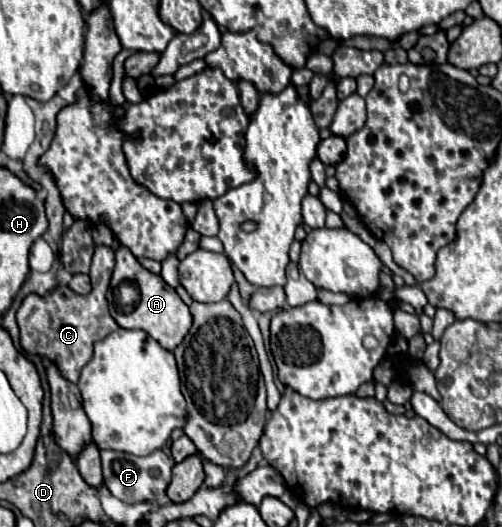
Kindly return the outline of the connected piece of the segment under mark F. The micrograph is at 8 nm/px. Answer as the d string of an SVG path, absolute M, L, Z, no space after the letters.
M102 450L102 472L104 472L104 484L112 492L112 496L120 498L126 504L138 504L138 502L166 502L166 486L170 484L170 472L174 462L162 452L156 450L148 456L132 456L124 452L114 450Z

